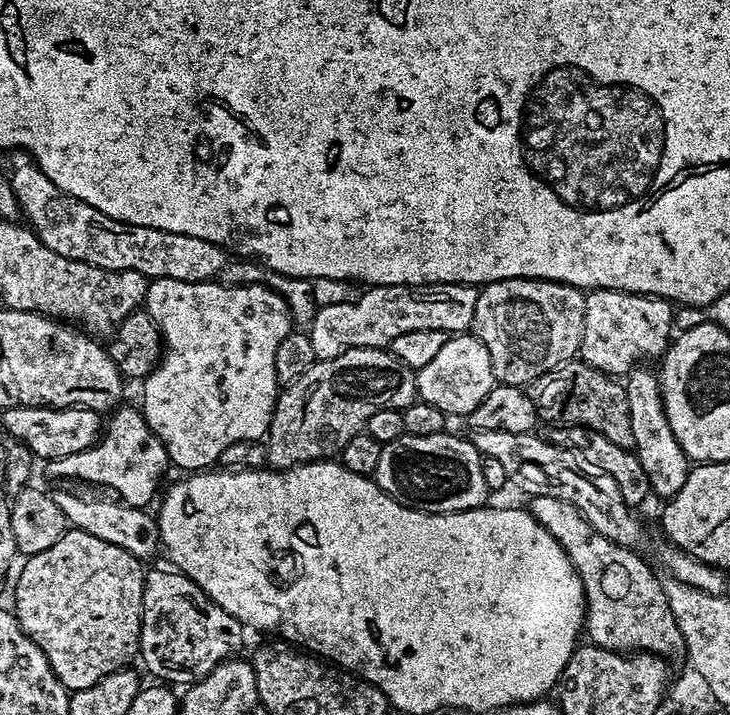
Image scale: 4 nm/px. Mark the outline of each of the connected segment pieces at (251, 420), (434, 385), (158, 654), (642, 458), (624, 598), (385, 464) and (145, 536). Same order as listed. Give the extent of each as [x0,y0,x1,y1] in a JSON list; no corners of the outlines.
[[142,278,294,470],[415,334,498,418],[138,568,246,686],[626,366,690,498],[530,496,684,658],[374,430,490,512],[55,492,160,560]]

